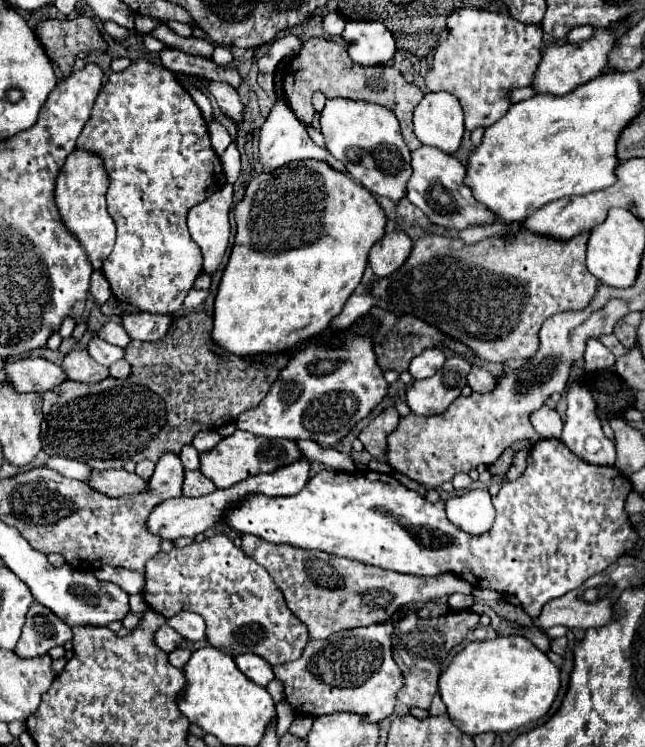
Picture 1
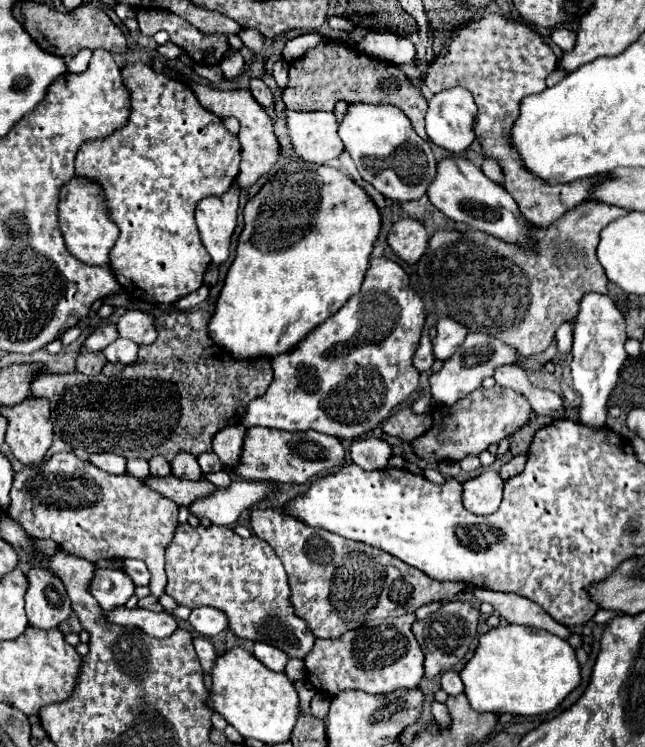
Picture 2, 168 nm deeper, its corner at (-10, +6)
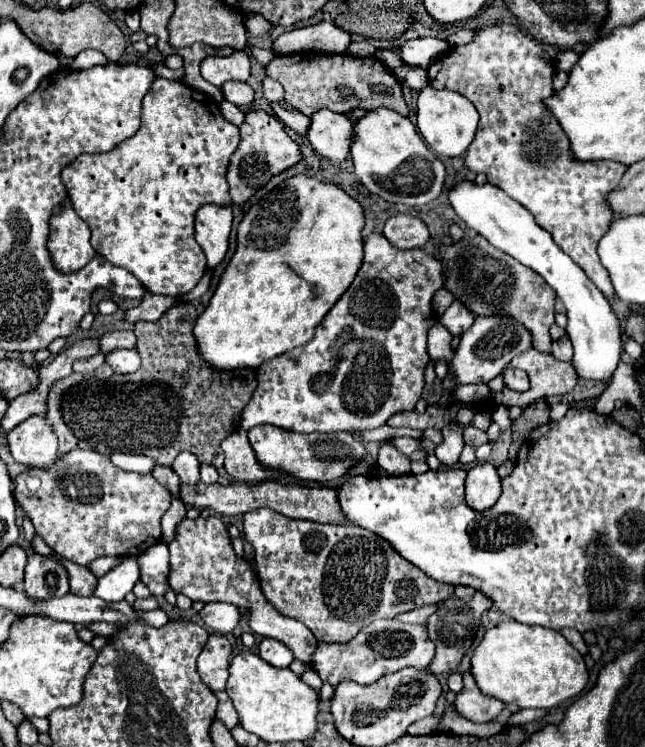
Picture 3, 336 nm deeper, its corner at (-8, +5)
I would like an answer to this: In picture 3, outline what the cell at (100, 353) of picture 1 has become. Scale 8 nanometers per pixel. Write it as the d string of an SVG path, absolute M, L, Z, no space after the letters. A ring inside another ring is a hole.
M114 349L106 355L106 363L114 373L134 373L140 367L140 357L134 349Z

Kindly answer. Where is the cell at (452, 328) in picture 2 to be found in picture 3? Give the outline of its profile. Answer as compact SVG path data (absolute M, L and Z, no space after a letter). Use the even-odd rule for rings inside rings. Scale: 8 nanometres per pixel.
M452 303L446 309L446 313L440 317L440 323L450 331L452 337L460 337L464 331L468 331L472 321L474 321L474 315L466 313L466 307L458 303Z

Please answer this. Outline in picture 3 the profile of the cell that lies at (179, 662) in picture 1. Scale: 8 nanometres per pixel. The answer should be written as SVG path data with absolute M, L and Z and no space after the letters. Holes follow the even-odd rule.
M212 633L198 655L198 673L212 691L222 691L228 679L228 657L232 647L224 635Z

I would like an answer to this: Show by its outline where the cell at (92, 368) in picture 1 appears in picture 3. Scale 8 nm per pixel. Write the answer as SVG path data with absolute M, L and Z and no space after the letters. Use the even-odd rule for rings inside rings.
M96 353L94 357L74 361L74 371L76 373L82 373L82 375L92 375L102 363L104 363L104 355L102 353Z

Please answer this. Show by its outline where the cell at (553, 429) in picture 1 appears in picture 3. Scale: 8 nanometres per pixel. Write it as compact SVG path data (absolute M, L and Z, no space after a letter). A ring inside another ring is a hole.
M508 367L508 369L504 369L502 375L504 375L504 385L508 389L518 391L518 393L524 393L524 391L530 389L530 381L528 381L528 377L526 377L526 373L522 369Z

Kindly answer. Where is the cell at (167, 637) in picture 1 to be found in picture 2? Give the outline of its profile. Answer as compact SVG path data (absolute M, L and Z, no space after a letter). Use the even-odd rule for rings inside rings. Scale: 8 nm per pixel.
M120 606L116 608L116 612L104 612L104 618L112 624L136 626L154 638L166 638L178 628L178 622L170 612L152 612L140 606L132 610L126 606Z

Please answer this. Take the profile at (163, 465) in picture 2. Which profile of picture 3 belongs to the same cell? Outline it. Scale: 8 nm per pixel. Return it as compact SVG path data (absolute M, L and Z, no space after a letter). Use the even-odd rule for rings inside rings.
M156 465L156 467L152 469L152 477L154 477L160 485L164 485L174 497L178 497L180 479L178 479L178 475L176 475L170 467L166 467L166 465Z

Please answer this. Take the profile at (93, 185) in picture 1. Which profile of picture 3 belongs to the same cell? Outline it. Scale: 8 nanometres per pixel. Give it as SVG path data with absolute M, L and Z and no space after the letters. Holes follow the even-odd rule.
M64 199L60 213L50 217L48 249L56 269L64 273L82 269L96 255L90 245L90 227L78 217L70 199Z

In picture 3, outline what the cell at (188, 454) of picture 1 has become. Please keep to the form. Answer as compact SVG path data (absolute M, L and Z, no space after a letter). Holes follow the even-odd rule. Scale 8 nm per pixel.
M202 463L200 465L200 477L202 477L202 483L216 483L218 481L218 471L216 471L214 465Z

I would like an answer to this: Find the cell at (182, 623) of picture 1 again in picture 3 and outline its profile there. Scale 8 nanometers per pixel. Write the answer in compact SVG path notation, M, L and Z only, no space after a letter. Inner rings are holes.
M210 603L210 605L204 605L204 609L198 615L204 627L208 627L214 633L226 635L238 625L240 609L230 603Z

